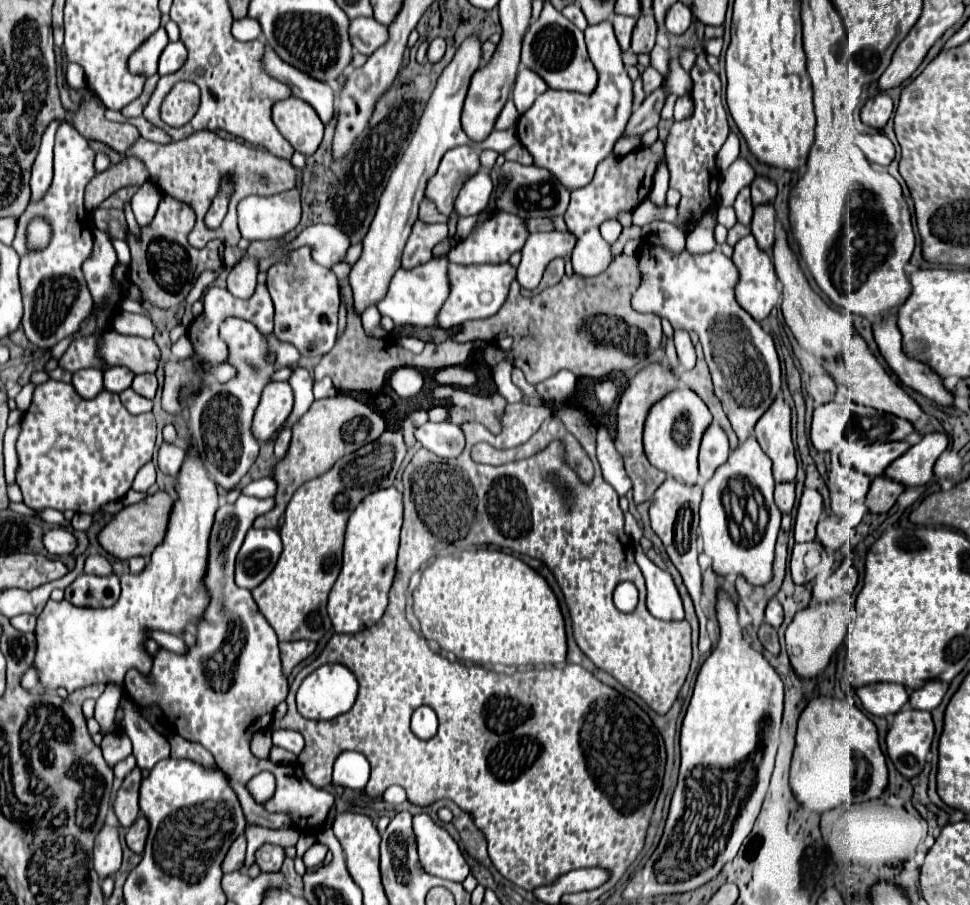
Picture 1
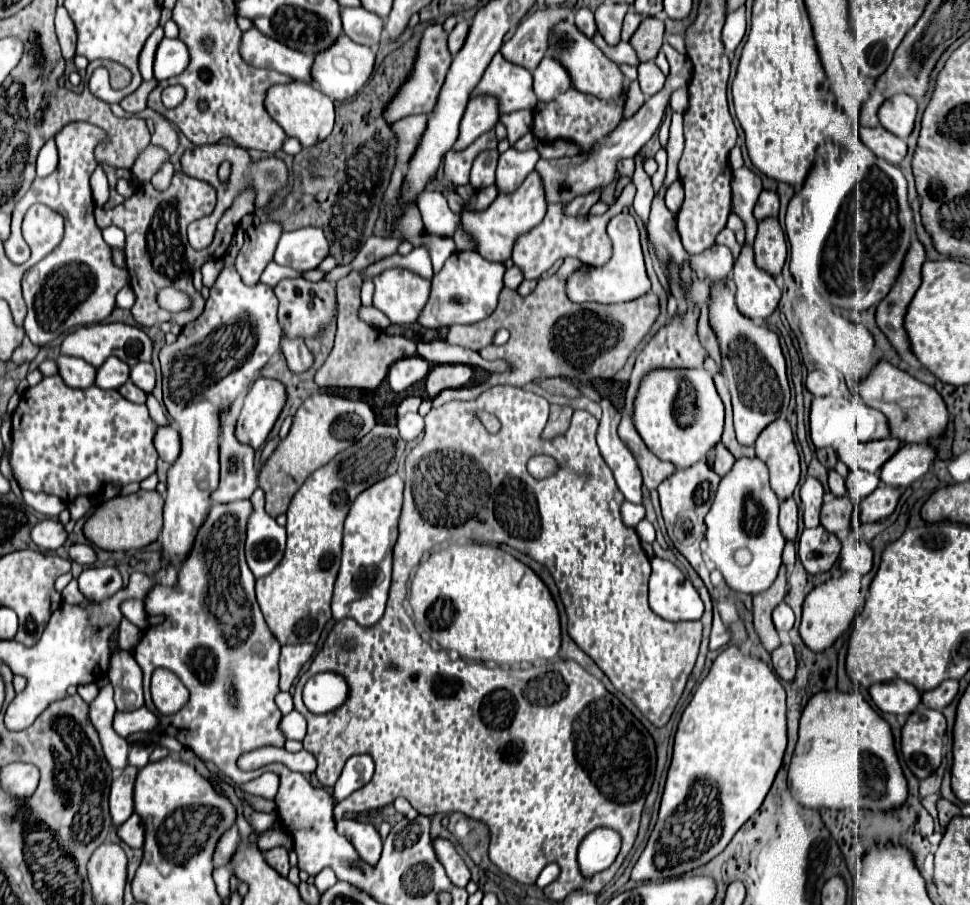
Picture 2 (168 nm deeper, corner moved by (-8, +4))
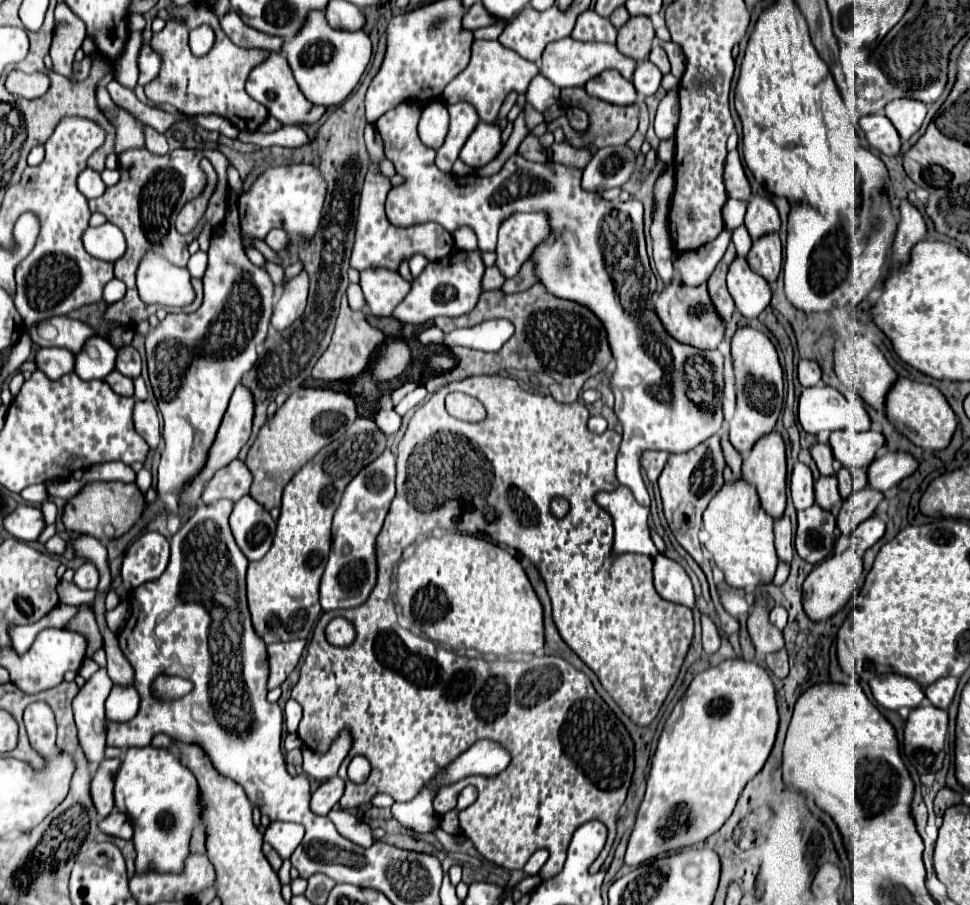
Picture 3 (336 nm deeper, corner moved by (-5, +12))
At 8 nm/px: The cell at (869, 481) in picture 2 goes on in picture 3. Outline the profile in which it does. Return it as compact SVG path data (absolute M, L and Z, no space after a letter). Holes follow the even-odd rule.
M841 468L837 472L837 480L839 480L839 496L843 500L847 500L847 496L851 496L851 492L853 492L853 476L851 476L851 470Z

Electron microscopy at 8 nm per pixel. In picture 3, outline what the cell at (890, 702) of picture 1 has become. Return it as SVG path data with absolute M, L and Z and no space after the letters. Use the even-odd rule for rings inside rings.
M899 674L877 676L875 680L869 682L869 686L877 704L887 710L899 710L903 706L917 708L925 700L925 694L919 688L919 684L915 684L915 680L907 676Z

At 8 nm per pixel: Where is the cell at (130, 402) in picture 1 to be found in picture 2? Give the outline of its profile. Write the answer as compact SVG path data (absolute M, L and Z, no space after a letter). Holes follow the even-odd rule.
M126 382L124 386L118 388L118 392L120 392L126 400L130 400L130 402L134 402L134 404L144 404L144 402L146 402L146 392L142 392L134 382Z

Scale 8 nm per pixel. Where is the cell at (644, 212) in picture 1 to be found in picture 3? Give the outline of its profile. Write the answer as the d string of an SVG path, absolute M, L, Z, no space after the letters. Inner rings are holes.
M673 138L671 140L661 140L661 144L659 144L659 158L663 162L671 162L673 154L675 154L675 142L673 142Z

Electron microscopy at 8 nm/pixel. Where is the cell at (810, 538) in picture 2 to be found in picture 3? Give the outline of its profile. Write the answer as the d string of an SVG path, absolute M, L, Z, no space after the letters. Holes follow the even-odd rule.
M817 504L797 512L795 550L809 564L823 562L835 544L835 516Z

